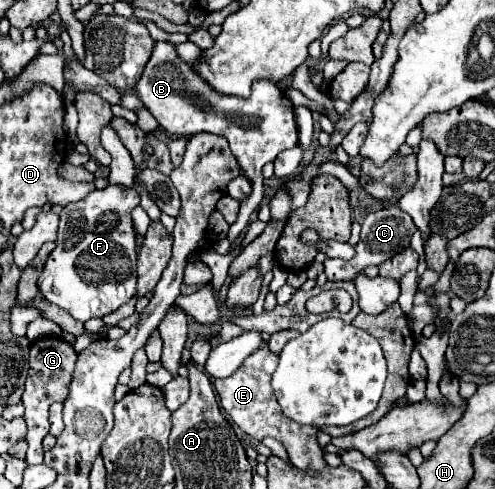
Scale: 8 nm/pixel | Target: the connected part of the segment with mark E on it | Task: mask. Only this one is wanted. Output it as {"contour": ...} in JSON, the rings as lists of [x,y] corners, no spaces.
{"contour":[[[261,345],[261,349],[253,351],[243,363],[241,367],[229,375],[227,379],[215,379],[215,389],[219,395],[219,403],[225,409],[225,413],[231,417],[231,421],[247,435],[251,435],[257,441],[263,441],[265,437],[273,437],[279,443],[283,443],[283,447],[289,453],[289,461],[299,467],[299,469],[323,469],[325,467],[325,459],[321,453],[321,447],[317,443],[317,427],[313,425],[297,425],[293,419],[285,417],[273,387],[271,387],[271,375],[277,367],[279,357],[269,349],[269,345]]]}

